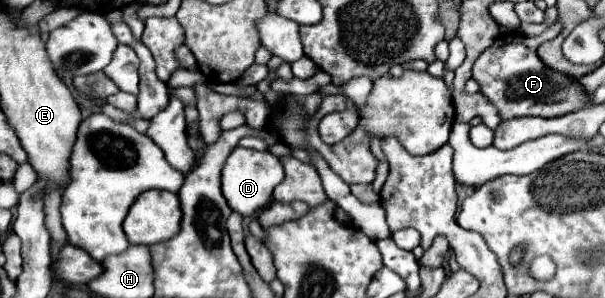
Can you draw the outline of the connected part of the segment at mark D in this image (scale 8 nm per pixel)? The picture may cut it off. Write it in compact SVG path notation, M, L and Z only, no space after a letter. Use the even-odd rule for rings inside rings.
M236 147L228 155L226 165L222 169L222 195L232 211L238 211L240 215L252 215L268 203L274 187L282 179L284 179L284 169L276 155L272 155L270 151L252 151Z

